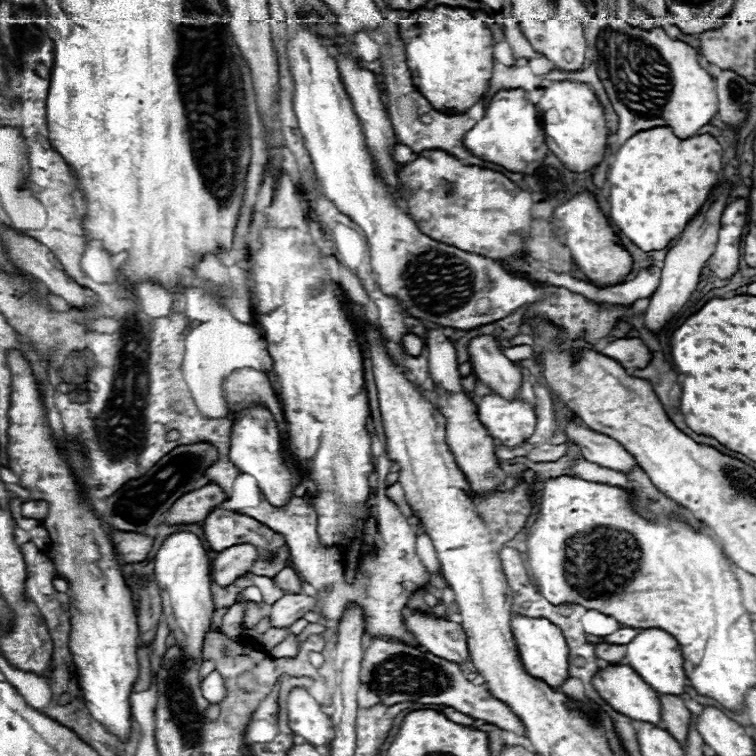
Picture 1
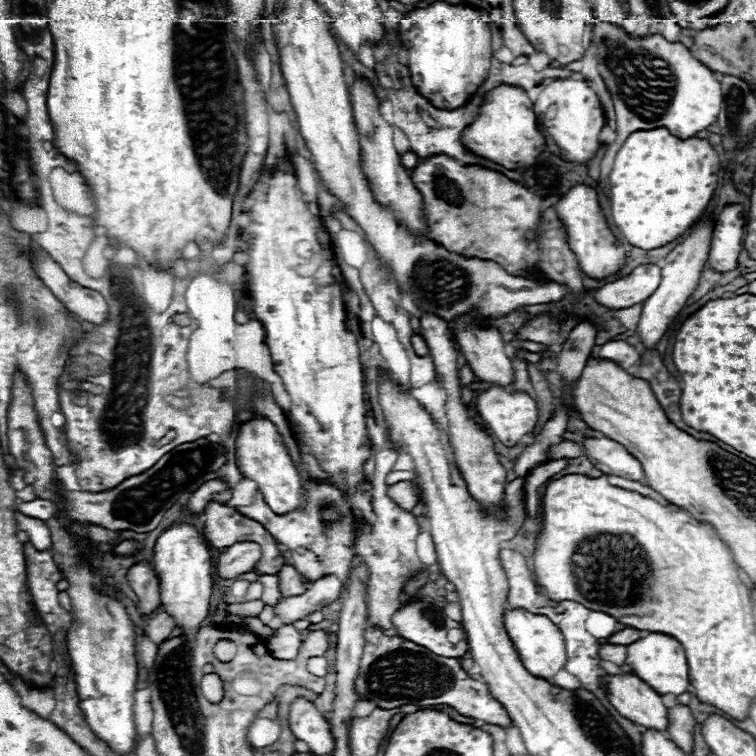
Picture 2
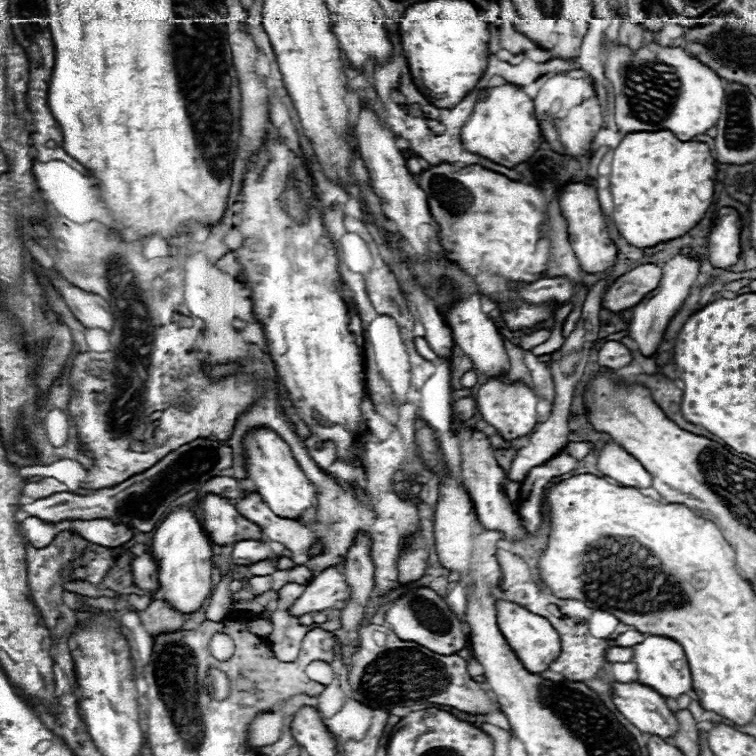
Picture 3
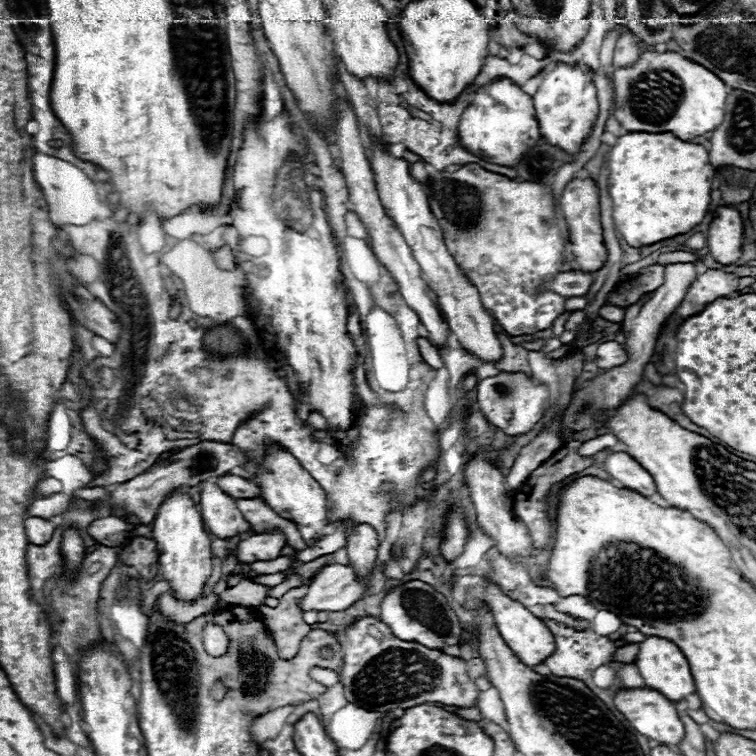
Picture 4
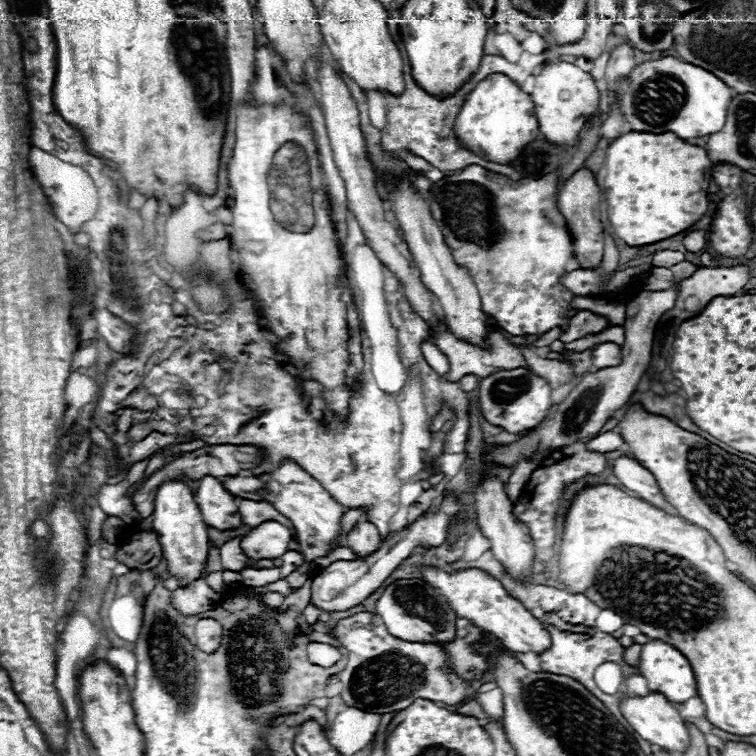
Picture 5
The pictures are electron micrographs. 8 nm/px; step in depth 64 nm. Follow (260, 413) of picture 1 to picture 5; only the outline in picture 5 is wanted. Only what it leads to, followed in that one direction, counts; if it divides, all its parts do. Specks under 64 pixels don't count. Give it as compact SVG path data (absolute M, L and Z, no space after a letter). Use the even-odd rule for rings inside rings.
M286 462L266 478L270 486L270 504L294 524L296 540L300 544L300 554L304 554L304 562L286 578L290 586L300 588L308 578L310 562L320 556L328 556L338 548L336 540L342 532L340 520L344 516L344 508L322 488L320 482L312 480L312 476L308 476L308 472L304 472L298 464Z

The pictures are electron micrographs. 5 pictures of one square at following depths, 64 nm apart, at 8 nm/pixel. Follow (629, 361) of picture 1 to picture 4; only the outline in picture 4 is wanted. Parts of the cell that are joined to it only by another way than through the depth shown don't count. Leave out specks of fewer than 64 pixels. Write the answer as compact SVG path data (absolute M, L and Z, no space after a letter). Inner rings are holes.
M604 342L596 350L596 366L598 368L614 368L626 362L626 352L618 342Z

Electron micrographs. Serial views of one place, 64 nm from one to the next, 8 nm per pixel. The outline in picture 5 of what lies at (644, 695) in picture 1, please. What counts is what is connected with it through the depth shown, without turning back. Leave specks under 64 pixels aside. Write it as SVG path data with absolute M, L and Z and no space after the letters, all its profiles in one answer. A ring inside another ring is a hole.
M652 692L646 698L626 698L620 702L620 710L624 718L630 722L630 726L634 728L634 732L638 732L646 742L666 752L676 752L676 754L684 754L688 750L690 734L684 720L680 718L678 710L672 706L672 702L664 700L664 696L660 696L658 692Z

